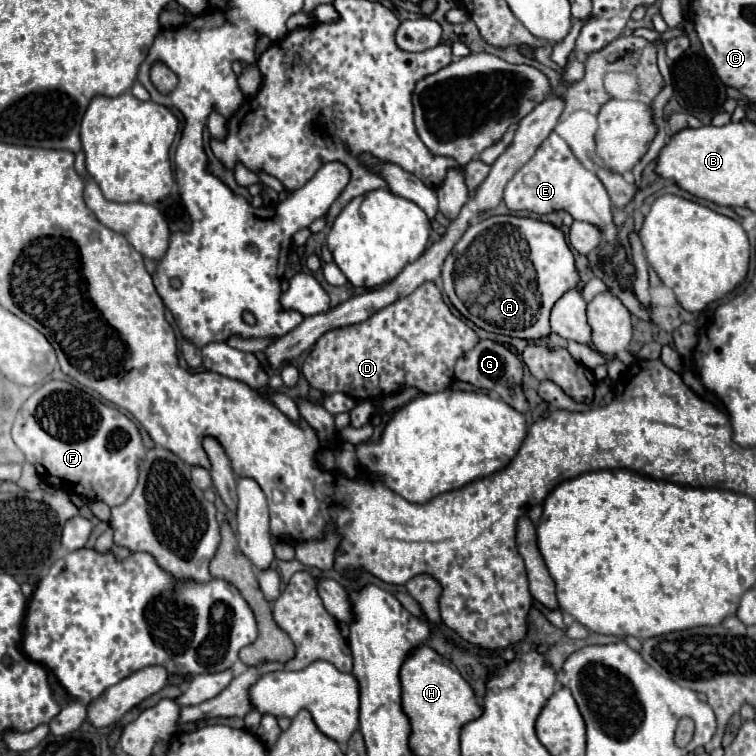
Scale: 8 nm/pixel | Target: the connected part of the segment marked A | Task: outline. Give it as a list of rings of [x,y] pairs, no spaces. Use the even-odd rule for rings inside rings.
[[[490,216],[472,224],[452,248],[442,266],[442,286],[454,308],[482,330],[536,340],[550,334],[550,310],[564,292],[578,286],[578,272],[564,234],[552,224],[518,216]]]

